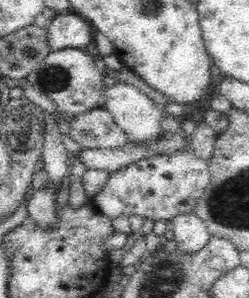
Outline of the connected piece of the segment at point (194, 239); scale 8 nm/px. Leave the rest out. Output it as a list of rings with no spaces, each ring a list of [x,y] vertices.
[[[195,209],[175,215],[171,219],[170,227],[178,243],[176,247],[180,246],[180,250],[184,252],[200,249],[211,236],[208,226],[198,217]]]

